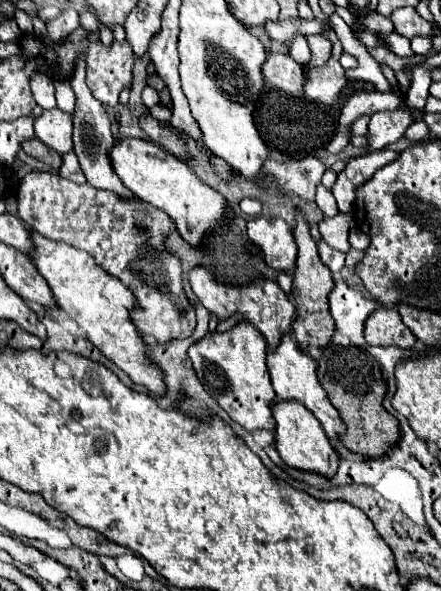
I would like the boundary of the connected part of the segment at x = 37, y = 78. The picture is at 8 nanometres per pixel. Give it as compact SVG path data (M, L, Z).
M34 74L30 78L30 88L34 94L36 104L40 104L44 110L54 108L56 106L56 98L54 98L54 80L48 74Z

